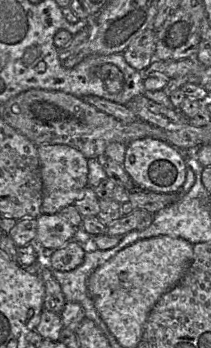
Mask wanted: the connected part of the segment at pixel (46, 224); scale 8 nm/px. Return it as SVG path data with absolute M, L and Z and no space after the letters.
M41 213L36 219L35 241L45 248L58 249L73 240L76 228L60 214Z

